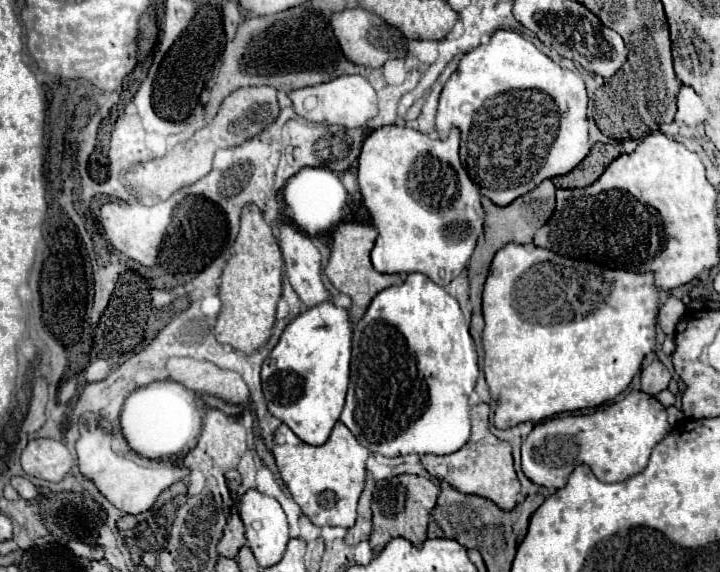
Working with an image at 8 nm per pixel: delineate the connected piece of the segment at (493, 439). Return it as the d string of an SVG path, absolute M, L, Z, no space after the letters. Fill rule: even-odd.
M477 404L471 408L471 438L469 442L447 456L433 456L433 454L425 454L421 456L421 464L425 466L425 470L439 478L445 480L447 484L451 484L455 490L463 492L463 494L477 494L483 496L491 502L495 502L501 510L513 510L517 504L517 494L521 490L519 478L515 474L513 468L513 456L511 456L511 444L505 440L499 440L497 436L491 434L489 430L489 406L487 404Z

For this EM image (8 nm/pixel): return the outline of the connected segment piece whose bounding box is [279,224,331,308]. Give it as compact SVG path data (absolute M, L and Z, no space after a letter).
M283 224L279 230L285 274L301 302L311 308L319 302L331 300L331 294L321 280L321 254L311 238L303 236L303 232L295 232L291 224Z

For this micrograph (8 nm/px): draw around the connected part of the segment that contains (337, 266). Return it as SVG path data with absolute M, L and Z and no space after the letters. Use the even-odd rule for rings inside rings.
M343 222L335 228L335 234L333 234L333 248L331 248L331 258L325 268L325 274L339 292L343 292L351 298L349 320L353 324L357 324L363 318L367 306L371 304L371 300L375 298L377 292L381 292L389 286L395 286L395 284L403 284L401 274L381 274L373 268L373 264L369 260L369 252L373 248L375 240L377 240L377 228L357 224L357 222Z

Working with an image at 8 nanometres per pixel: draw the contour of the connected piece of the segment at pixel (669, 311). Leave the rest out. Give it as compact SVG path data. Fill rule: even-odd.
M675 296L667 298L667 302L659 310L659 326L665 332L665 336L673 336L675 334L675 326L679 322L681 314L685 314L685 310L687 310L687 306L685 306L683 300L679 300Z

